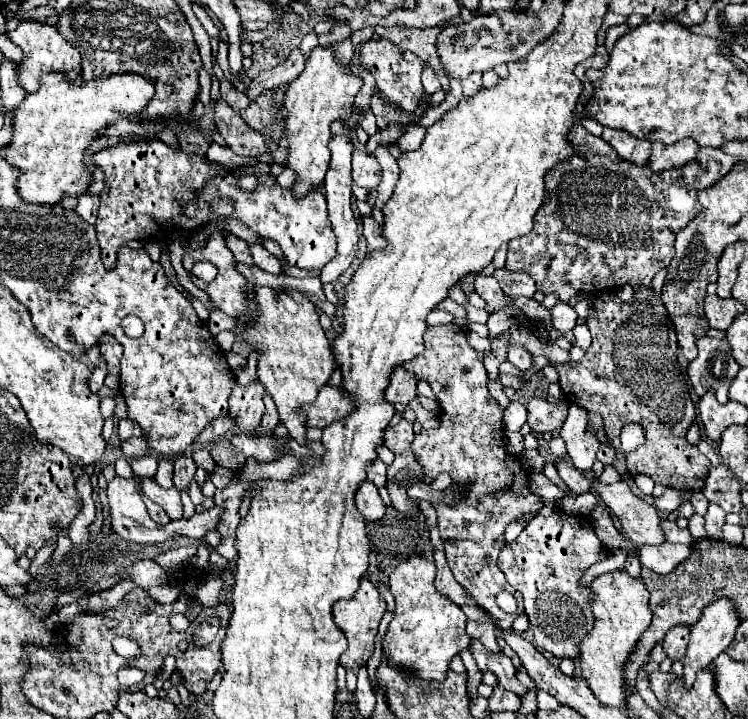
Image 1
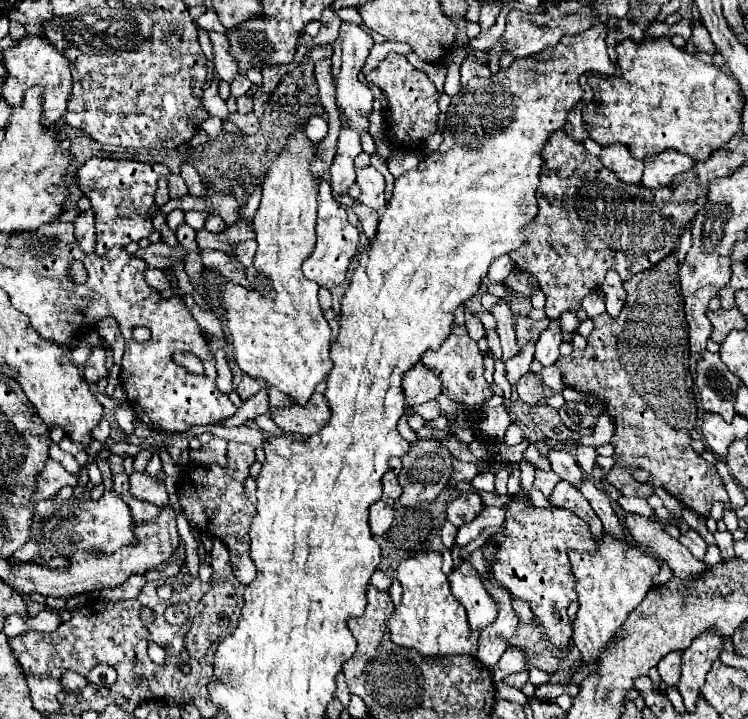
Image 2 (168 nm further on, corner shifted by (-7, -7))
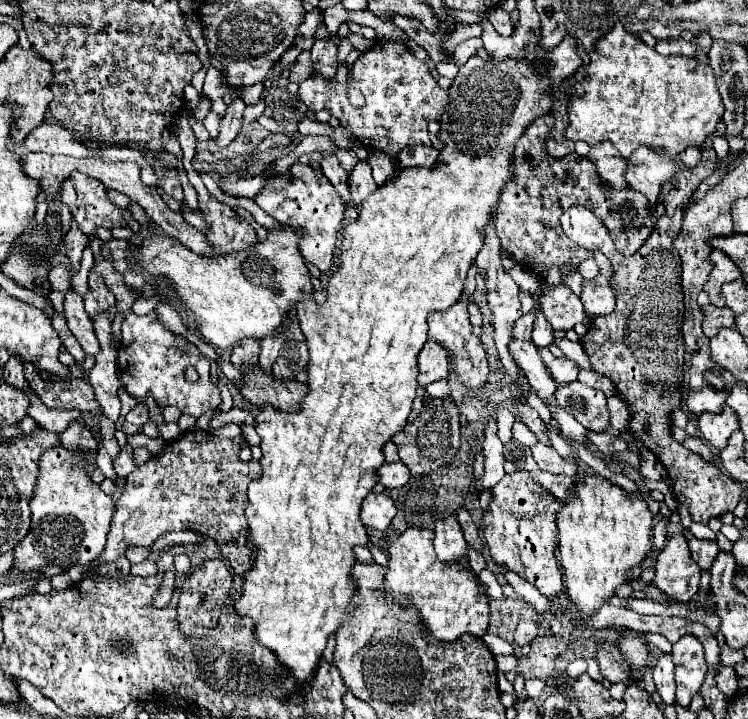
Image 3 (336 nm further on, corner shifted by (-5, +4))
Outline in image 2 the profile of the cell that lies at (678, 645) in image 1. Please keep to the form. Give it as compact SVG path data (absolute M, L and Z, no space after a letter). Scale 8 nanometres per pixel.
M669 652L669 656L665 656L661 660L661 664L657 664L659 674L663 678L665 684L677 684L679 682L679 674L681 674L681 652Z

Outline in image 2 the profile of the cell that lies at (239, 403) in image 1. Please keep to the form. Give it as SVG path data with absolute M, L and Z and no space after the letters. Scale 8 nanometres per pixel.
M245 376L245 378L243 378L243 382L241 382L241 386L243 386L243 388L237 388L237 392L239 392L239 396L241 396L243 400L247 400L247 398L251 398L253 394L257 394L259 390L263 390L259 384L261 384L261 382L259 382L257 378Z

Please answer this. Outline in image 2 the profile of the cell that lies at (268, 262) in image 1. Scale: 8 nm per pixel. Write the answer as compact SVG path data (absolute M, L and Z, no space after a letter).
M247 240L247 242L239 242L235 246L235 258L247 268L247 264L253 260L255 256L255 250L257 250L257 242L255 240Z

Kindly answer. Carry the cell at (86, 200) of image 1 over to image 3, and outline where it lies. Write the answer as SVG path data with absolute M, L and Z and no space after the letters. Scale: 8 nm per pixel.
M73 221L69 233L67 233L65 239L63 239L65 253L67 253L69 261L71 261L71 273L73 273L73 275L75 275L75 273L79 271L79 267L81 267L81 251L83 251L83 247L85 247L85 243L87 243L87 235L83 235L81 229L77 227L77 223Z

